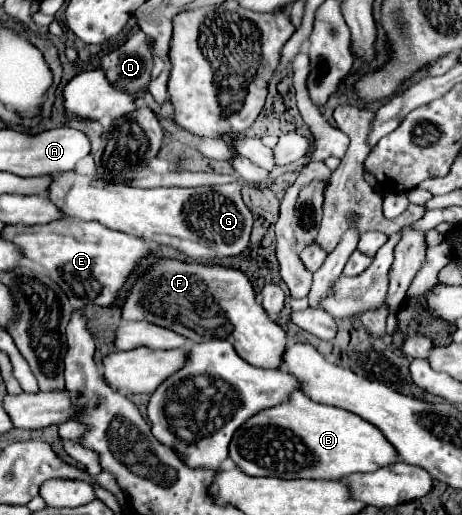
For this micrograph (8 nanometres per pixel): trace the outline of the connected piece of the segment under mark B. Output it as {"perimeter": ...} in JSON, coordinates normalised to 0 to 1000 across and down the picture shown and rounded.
{"perimeter":[[[639,759],[626,783],[561,798],[526,821],[500,852],[496,887],[543,926],[716,934],[738,934],[764,918],[803,918],[864,891],[851,864],[812,825],[760,798],[682,783],[652,759]]]}

